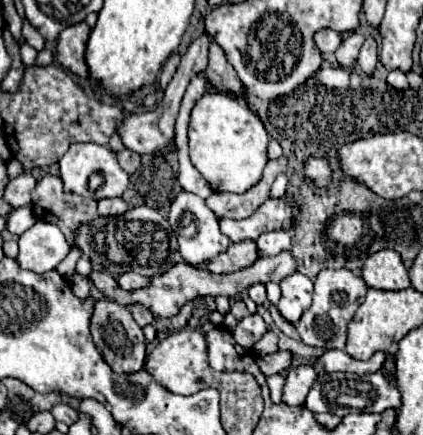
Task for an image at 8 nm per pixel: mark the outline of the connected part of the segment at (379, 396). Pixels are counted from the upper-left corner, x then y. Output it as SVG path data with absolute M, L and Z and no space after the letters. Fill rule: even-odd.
M368 373L362 375L362 381L372 383L372 405L366 405L362 411L372 411L372 413L382 413L390 407L398 409L402 405L402 393L398 387L390 385L388 379L382 373Z

